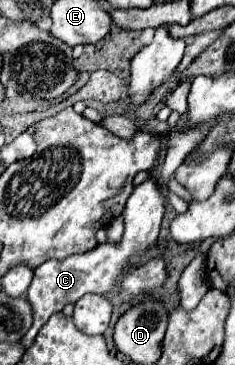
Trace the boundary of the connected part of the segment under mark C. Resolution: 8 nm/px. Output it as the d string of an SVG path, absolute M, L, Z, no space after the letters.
M149 178L143 184L135 186L133 194L127 200L127 206L123 210L125 234L123 234L121 242L117 242L117 244L105 242L105 244L99 244L97 248L93 248L91 252L75 254L65 260L47 260L39 268L35 268L33 282L27 290L27 300L33 310L33 326L21 338L21 346L29 348L37 336L37 330L49 320L51 314L61 312L65 304L75 304L81 296L85 296L89 292L107 294L115 286L123 268L127 268L135 256L141 256L145 250L155 246L157 236L159 236L159 226L163 220L163 212L165 212L165 196L159 192L155 178Z

